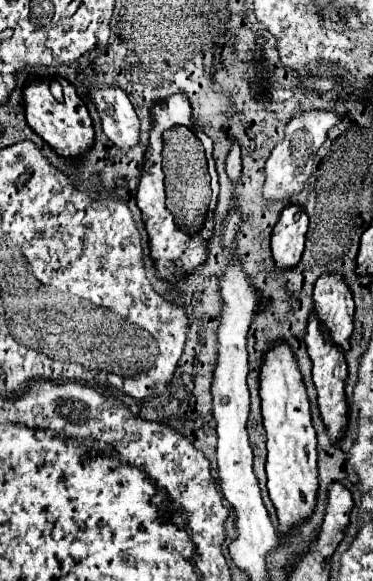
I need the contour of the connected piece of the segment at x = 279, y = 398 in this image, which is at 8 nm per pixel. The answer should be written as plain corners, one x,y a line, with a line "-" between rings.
285,340
273,342
261,360
259,396
267,434
267,488
277,508
279,532
287,534
315,508
317,494
317,438
311,424
309,398
293,350

